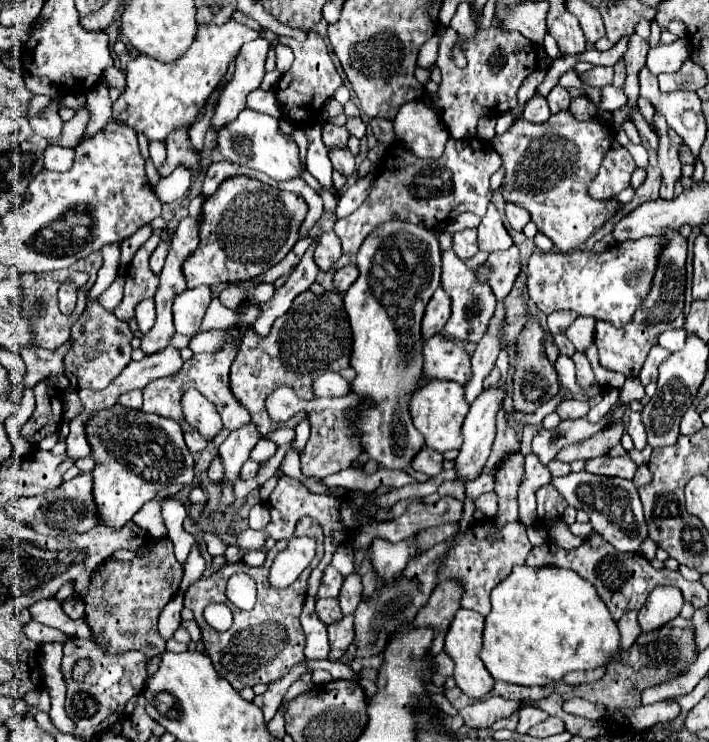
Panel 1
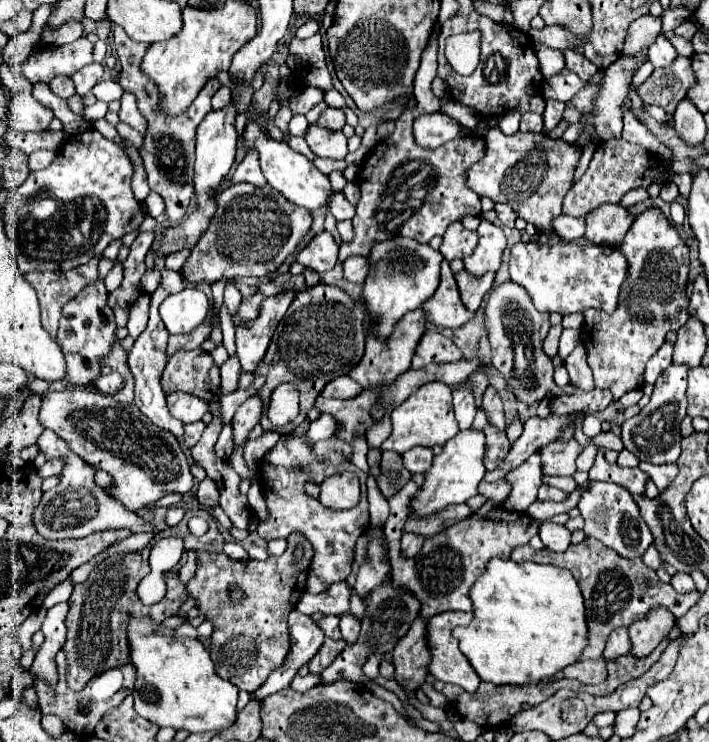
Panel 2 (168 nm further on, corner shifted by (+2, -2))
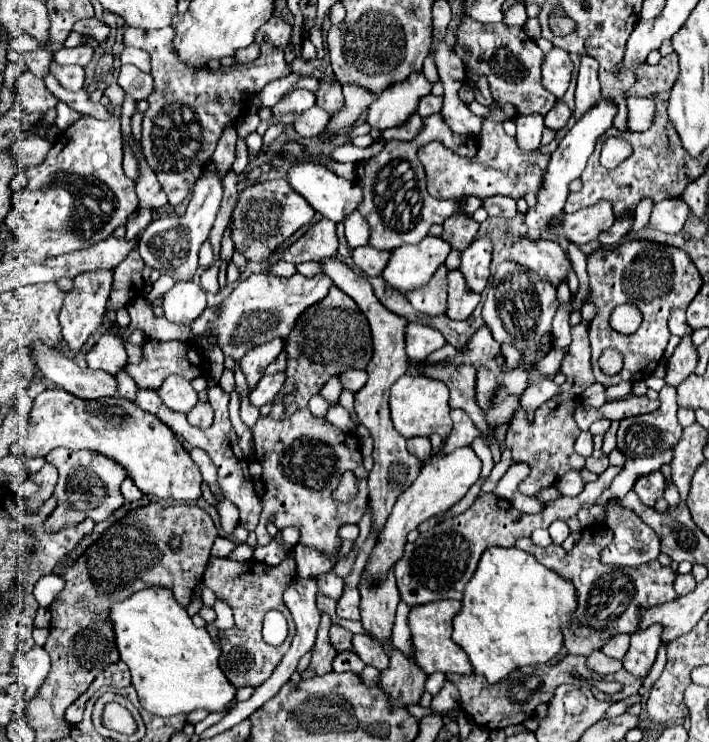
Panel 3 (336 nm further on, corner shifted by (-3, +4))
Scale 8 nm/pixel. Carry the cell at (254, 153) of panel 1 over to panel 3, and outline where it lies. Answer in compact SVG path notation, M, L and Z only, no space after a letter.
M295 162L289 166L285 180L289 182L289 186L301 194L313 208L315 212L323 214L325 218L333 220L333 222L343 222L345 216L349 212L353 212L357 208L357 204L361 202L361 188L357 182L349 182L345 178L339 178L333 170L329 170L323 164L313 164L313 162Z

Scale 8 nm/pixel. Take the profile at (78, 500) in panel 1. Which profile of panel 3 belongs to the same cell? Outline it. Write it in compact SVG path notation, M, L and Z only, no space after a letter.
M55 448L45 456L47 462L55 464L59 470L59 482L53 490L53 496L57 498L57 508L45 518L43 526L45 532L59 532L67 526L75 526L87 518L95 522L107 520L111 514L115 514L123 504L123 494L117 492L121 480L121 472L125 472L119 464L113 464L113 460L97 456L95 452L73 452L67 448Z

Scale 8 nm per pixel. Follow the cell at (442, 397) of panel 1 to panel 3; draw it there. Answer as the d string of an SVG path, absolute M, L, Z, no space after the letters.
M411 374L401 376L393 388L391 388L391 418L395 424L395 430L405 436L405 438L415 438L415 436L431 436L439 434L447 438L451 434L453 422L451 422L451 408L449 408L449 388L441 384L441 380L429 378L429 376L417 376L413 378Z

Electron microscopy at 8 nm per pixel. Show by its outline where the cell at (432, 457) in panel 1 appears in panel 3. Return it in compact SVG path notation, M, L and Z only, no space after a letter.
M409 438L407 440L407 448L419 460L427 460L431 456L431 442L429 442L429 438Z

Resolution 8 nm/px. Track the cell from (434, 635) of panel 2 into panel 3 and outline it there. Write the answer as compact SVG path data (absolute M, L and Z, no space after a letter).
M439 600L437 604L423 604L421 608L411 608L409 612L409 628L411 628L411 640L415 646L415 660L421 666L423 672L455 672L461 676L473 674L473 666L469 664L469 658L465 652L461 652L461 646L457 646L451 640L453 630L453 618L461 612L459 600Z

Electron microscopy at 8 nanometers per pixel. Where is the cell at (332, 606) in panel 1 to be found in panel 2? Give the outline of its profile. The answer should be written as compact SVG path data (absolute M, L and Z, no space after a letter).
M324 616L324 618L318 622L318 626L322 628L322 632L324 632L328 638L332 638L332 640L340 640L342 636L340 636L338 622L340 622L338 616Z

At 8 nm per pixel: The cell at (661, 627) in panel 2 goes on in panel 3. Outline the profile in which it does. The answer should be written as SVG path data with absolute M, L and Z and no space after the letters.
M651 624L645 630L637 630L631 634L631 646L623 658L623 668L627 668L631 674L645 678L651 670L659 644L661 644L663 626Z

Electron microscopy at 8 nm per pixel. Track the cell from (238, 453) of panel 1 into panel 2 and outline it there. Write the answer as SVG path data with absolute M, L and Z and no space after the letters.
M248 398L232 418L234 424L234 446L242 446L248 440L248 432L260 422L262 416L262 398Z

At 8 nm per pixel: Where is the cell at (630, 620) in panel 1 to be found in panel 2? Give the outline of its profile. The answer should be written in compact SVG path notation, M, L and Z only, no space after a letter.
M620 628L620 630L614 630L606 642L606 648L604 648L604 660L612 660L612 658L620 658L624 654L628 654L630 650L630 638L628 638L628 630L626 628Z

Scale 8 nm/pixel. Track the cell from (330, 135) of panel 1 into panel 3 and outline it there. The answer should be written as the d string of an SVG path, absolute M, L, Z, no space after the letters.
M319 80L319 90L317 90L317 106L323 108L327 114L335 114L341 108L345 108L345 98L341 92L341 84L339 82L327 82L327 80Z

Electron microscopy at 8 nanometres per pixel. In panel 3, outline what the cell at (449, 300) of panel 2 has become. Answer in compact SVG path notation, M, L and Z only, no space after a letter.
M443 264L433 280L425 286L425 288L417 288L417 292L407 292L405 298L411 302L411 306L421 312L421 314L429 314L429 316L441 316L447 312L447 266Z

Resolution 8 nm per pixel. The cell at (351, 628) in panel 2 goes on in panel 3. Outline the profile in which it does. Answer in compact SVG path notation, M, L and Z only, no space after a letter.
M355 634L353 636L353 650L361 656L361 660L369 666L375 666L377 670L385 670L389 666L389 656L387 652L381 648L381 644L377 644L371 636L367 634Z

